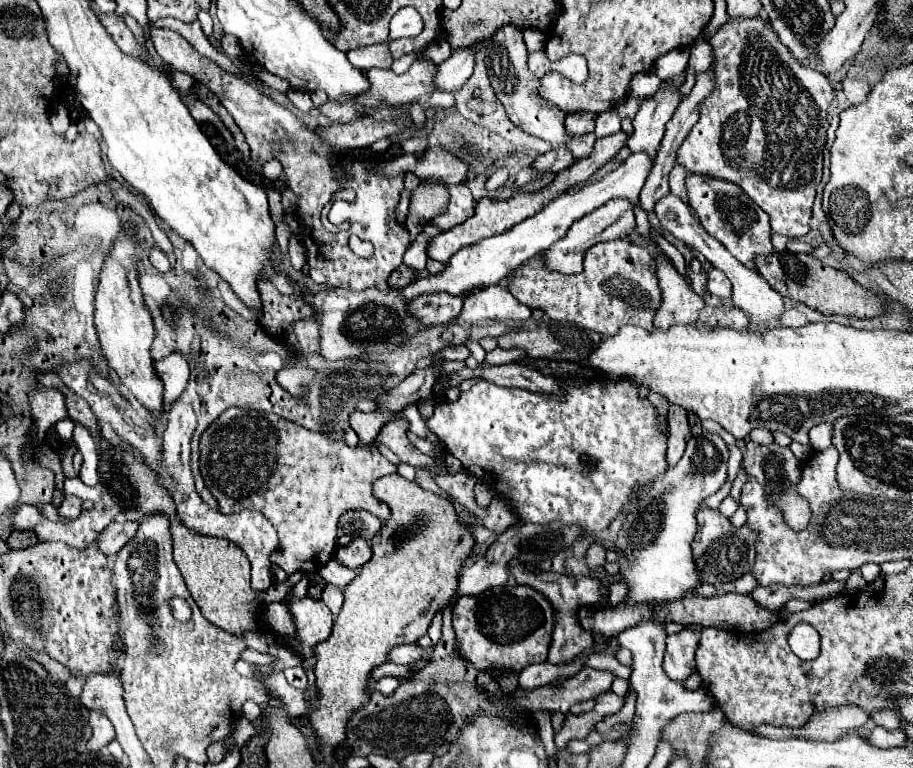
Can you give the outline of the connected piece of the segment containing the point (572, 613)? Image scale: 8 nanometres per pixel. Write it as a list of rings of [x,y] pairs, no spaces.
[[[519,559],[509,561],[509,573],[517,579],[519,585],[527,585],[533,587],[535,591],[539,591],[541,595],[545,595],[545,599],[553,605],[555,611],[555,627],[553,627],[553,635],[551,635],[551,647],[549,647],[549,661],[563,665],[573,661],[583,649],[593,645],[593,635],[589,631],[585,631],[577,619],[577,613],[581,607],[593,607],[599,601],[607,599],[607,587],[603,583],[599,583],[597,579],[591,577],[567,577],[561,573],[531,573],[525,569],[525,565]]]

